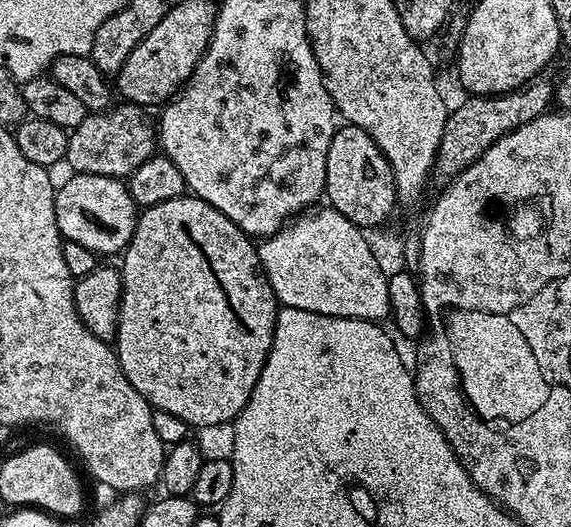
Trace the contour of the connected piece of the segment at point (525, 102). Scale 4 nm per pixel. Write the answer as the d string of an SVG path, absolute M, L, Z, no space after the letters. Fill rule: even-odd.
M536 77L529 83L524 83L518 91L507 91L504 95L471 95L460 105L452 110L445 121L441 133L441 145L435 158L434 170L440 171L446 177L454 177L462 173L465 168L489 145L493 145L505 133L520 127L522 123L533 121L538 115L548 110L548 103L553 99L552 80Z

